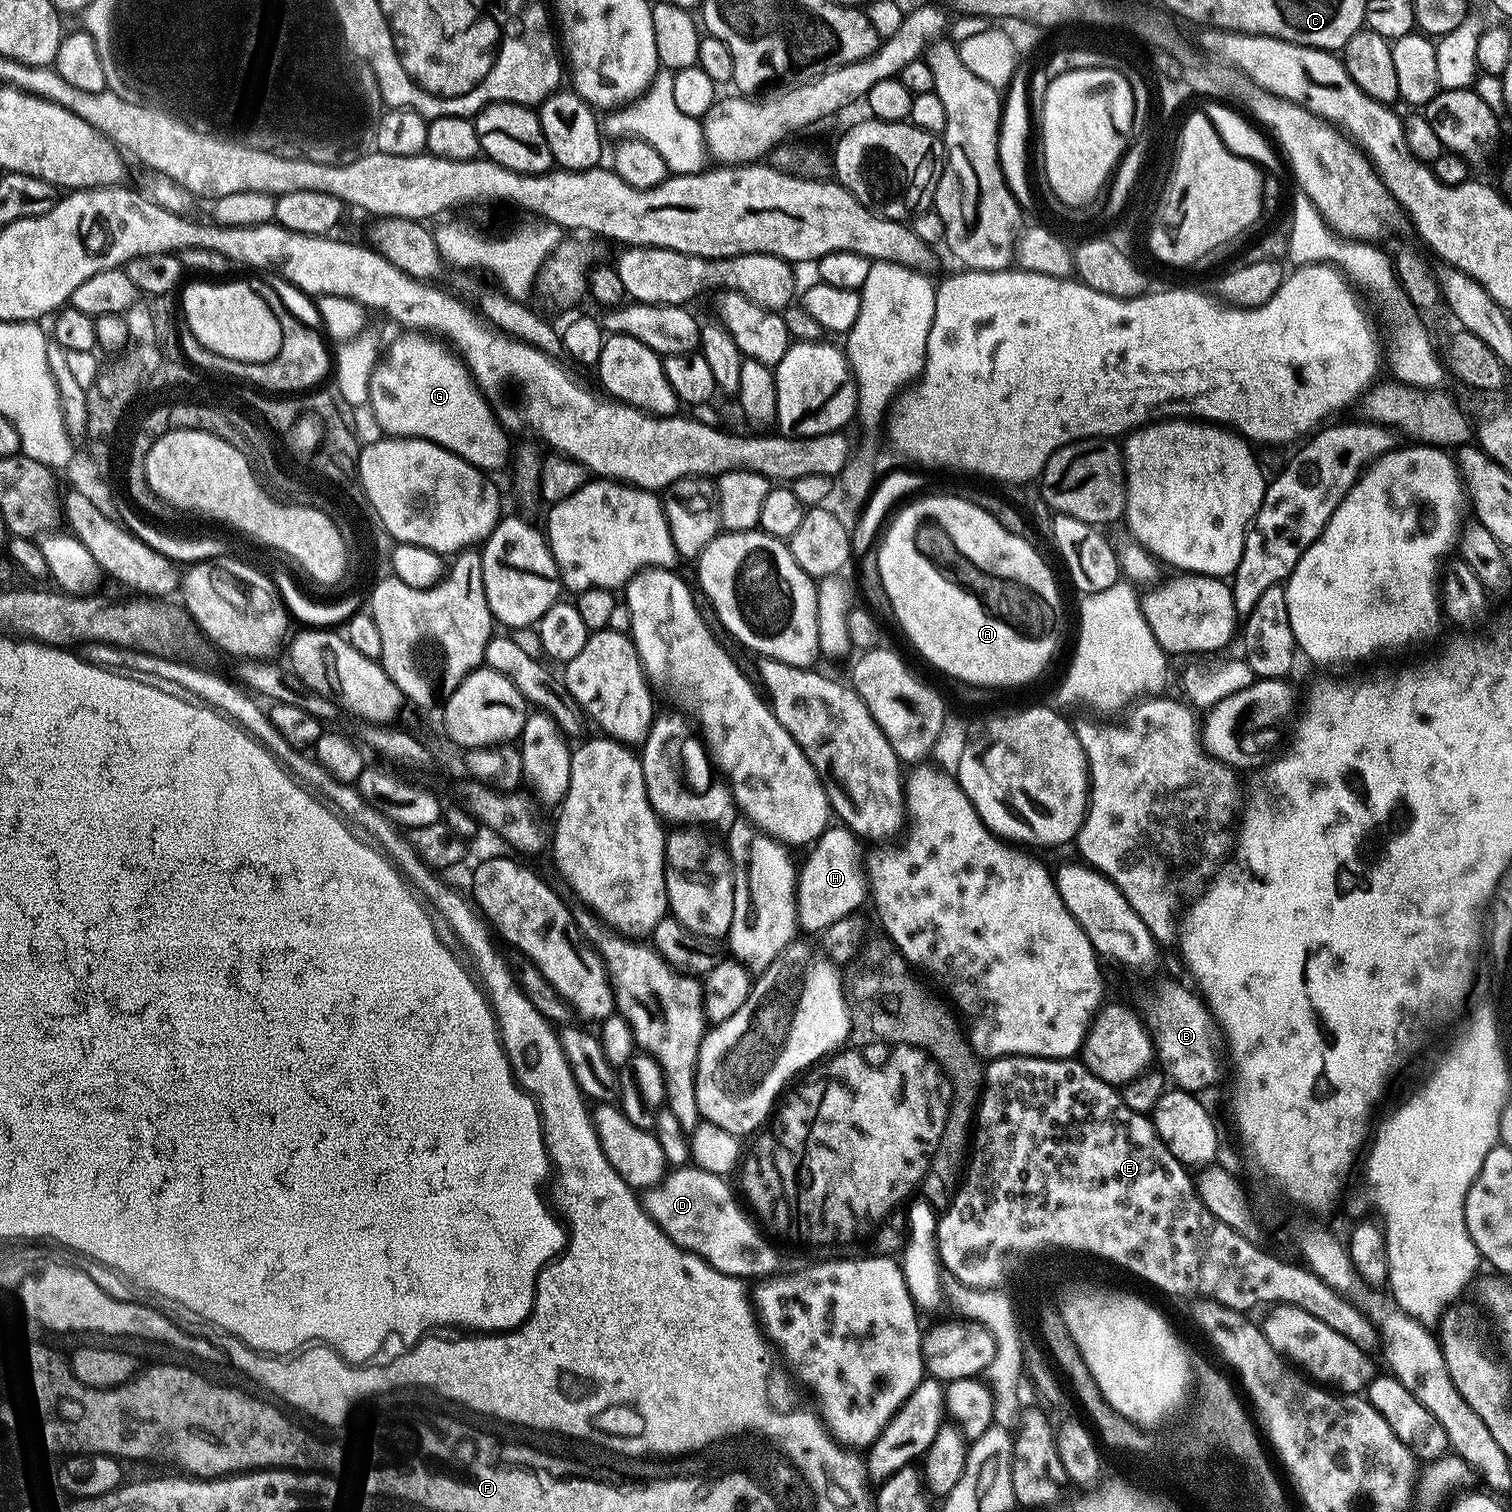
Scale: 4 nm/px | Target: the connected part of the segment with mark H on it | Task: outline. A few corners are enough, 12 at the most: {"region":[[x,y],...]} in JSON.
{"region":[[829,826],[798,868],[796,923],[823,934],[866,900],[858,837]]}

